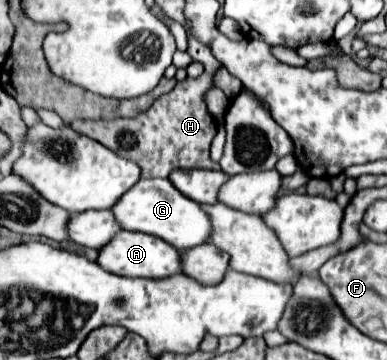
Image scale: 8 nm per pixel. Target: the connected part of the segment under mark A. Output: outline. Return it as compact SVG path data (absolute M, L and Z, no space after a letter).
M121 230L117 238L109 242L109 246L99 250L97 262L119 276L139 276L139 278L169 278L171 274L181 274L181 252L169 246L165 240L135 232L135 230Z

